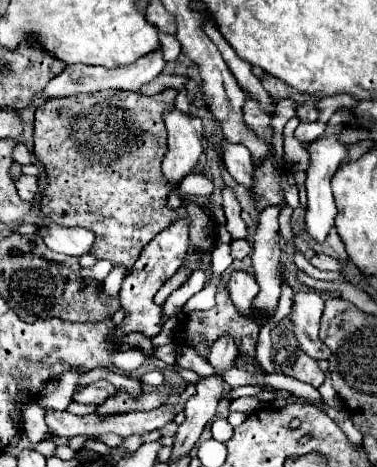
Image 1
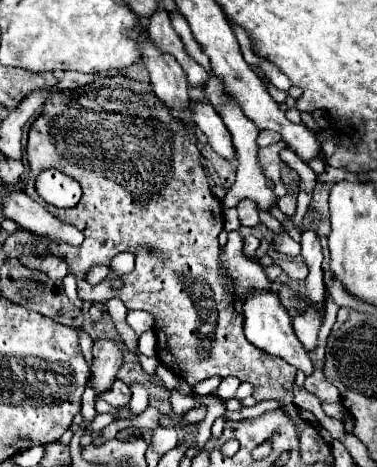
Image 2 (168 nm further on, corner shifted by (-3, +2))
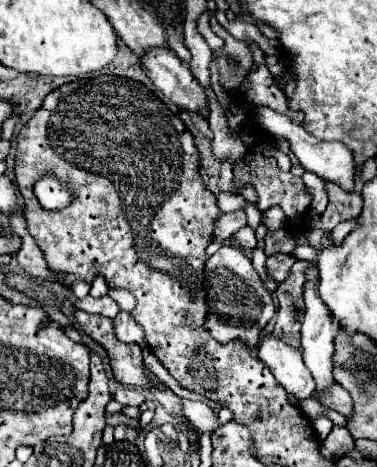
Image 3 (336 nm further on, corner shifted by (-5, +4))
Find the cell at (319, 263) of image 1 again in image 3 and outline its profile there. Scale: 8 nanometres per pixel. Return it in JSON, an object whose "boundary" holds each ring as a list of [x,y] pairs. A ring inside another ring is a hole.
{"boundary":[[[278,253],[278,255],[272,255],[266,259],[266,271],[272,279],[276,279],[278,283],[282,283],[290,271],[290,267],[294,265],[294,257],[292,255],[284,255],[284,253]]]}

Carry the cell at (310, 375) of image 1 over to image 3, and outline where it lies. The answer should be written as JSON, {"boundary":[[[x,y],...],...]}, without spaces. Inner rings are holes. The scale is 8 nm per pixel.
{"boundary":[[[338,383],[334,387],[330,387],[330,391],[326,393],[326,399],[322,399],[322,403],[338,413],[342,413],[344,417],[350,417],[354,407],[352,407],[352,397],[346,389],[342,389]]]}

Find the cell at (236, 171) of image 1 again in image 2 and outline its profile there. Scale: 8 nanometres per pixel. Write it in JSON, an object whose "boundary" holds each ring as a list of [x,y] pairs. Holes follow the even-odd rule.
{"boundary":[[[198,97],[192,111],[194,111],[194,123],[208,137],[212,149],[226,161],[236,161],[236,149],[234,149],[232,137],[226,125],[220,121],[220,115],[216,113],[216,109],[212,109],[208,101],[200,101]]]}

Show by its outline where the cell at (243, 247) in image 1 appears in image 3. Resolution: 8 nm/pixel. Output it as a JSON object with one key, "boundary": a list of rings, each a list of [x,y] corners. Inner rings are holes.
{"boundary":[[[248,225],[234,234],[234,240],[242,250],[254,249],[257,245],[255,232]]]}

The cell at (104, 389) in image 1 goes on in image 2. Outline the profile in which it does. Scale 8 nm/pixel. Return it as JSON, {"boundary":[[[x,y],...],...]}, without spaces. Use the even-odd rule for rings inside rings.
{"boundary":[[[116,379],[110,389],[100,393],[100,397],[114,407],[122,407],[122,405],[128,405],[128,401],[130,401],[130,387],[124,381]]]}

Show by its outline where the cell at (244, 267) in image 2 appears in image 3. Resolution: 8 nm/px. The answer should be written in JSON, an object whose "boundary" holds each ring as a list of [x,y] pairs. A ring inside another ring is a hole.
{"boundary":[[[224,245],[216,255],[208,257],[204,265],[204,283],[206,283],[206,331],[218,343],[242,341],[248,349],[258,347],[258,337],[266,323],[276,315],[274,295],[264,289],[260,275],[252,267],[252,261],[236,245]]]}

